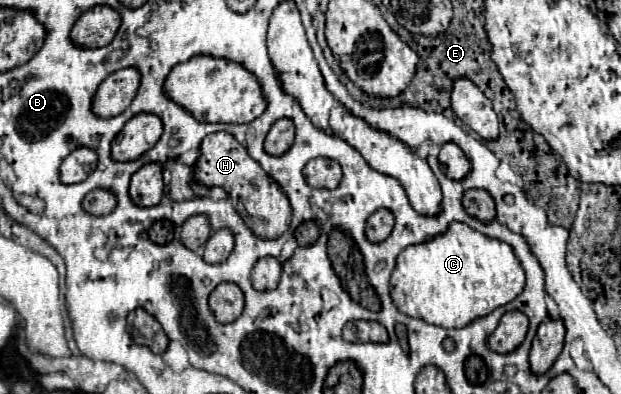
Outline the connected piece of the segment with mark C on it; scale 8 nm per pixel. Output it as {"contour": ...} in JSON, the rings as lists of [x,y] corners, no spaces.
{"contour":[[[453,222],[445,234],[435,236],[425,244],[405,248],[399,254],[397,266],[391,274],[391,300],[397,306],[397,310],[401,314],[425,320],[427,324],[441,328],[463,328],[475,318],[487,316],[495,308],[511,302],[521,294],[523,288],[525,272],[519,260],[515,258],[513,248],[501,240],[483,236],[481,232],[471,230],[467,224],[461,222]]]}

